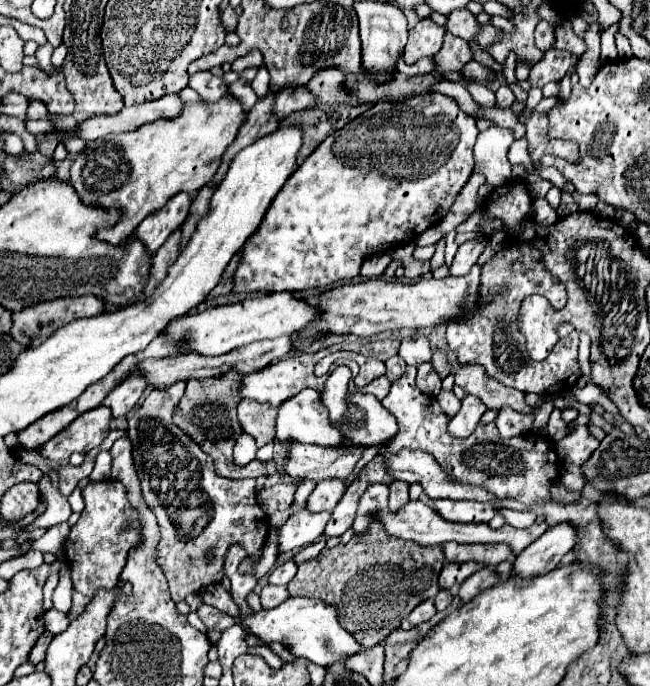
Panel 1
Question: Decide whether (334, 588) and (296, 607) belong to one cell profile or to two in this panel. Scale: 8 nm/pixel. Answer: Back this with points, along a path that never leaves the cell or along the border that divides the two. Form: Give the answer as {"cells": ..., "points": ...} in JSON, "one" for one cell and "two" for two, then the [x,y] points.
{"cells":"two","points":[[291,597],[318,598],[328,603],[328,605],[335,607],[340,625],[346,631],[349,631],[350,635],[358,642],[358,645],[363,648]]}

